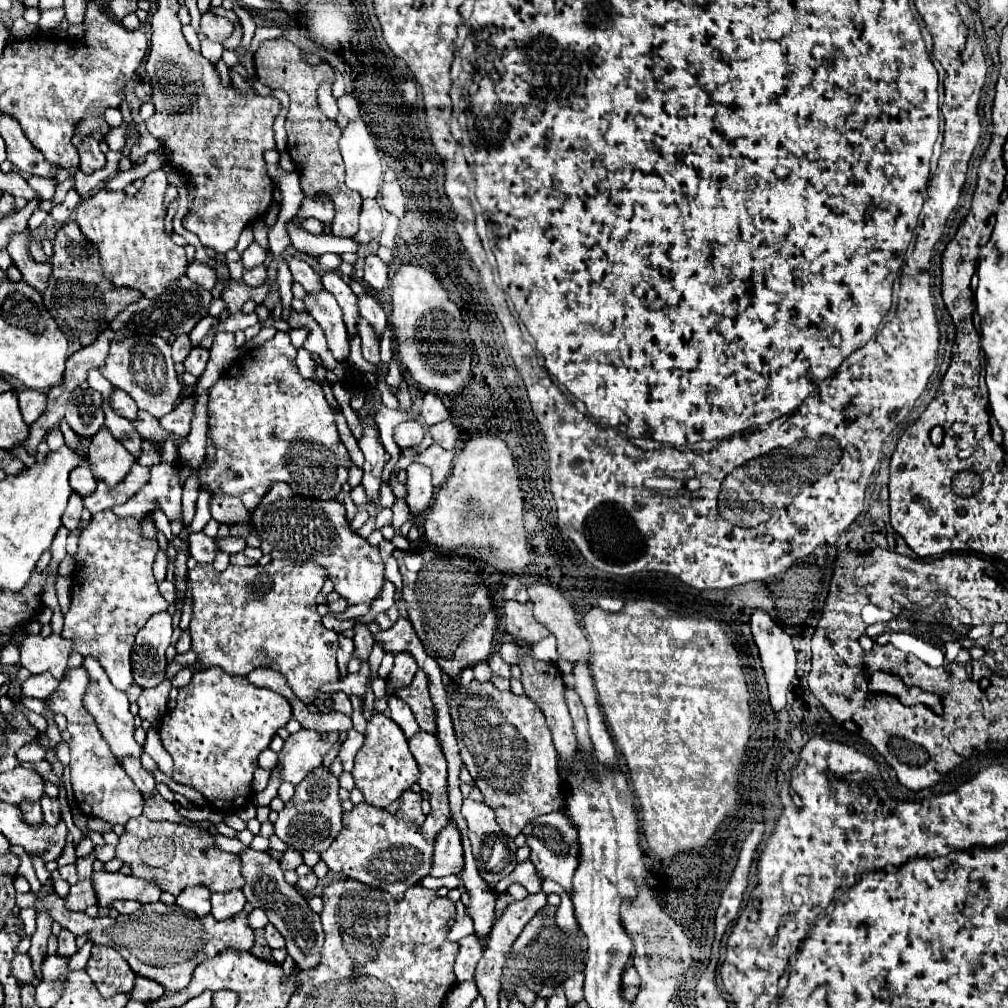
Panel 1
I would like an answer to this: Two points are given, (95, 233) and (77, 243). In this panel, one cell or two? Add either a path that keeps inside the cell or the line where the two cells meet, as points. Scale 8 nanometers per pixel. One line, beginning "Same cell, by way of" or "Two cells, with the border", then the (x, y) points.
Two cells, with the border (73, 218), (78, 222), (86, 239), (98, 248), (100, 254), (99, 262), (103, 267), (103, 274), (116, 287), (135, 289), (140, 291), (143, 296)

